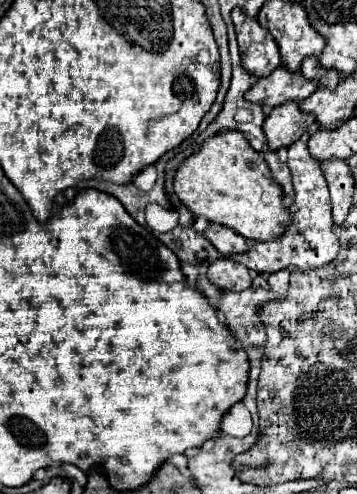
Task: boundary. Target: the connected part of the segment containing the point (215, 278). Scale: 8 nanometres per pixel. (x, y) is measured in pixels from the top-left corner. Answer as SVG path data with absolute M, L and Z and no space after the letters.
M217 259L209 265L207 279L221 291L243 291L251 287L249 269L231 259Z

